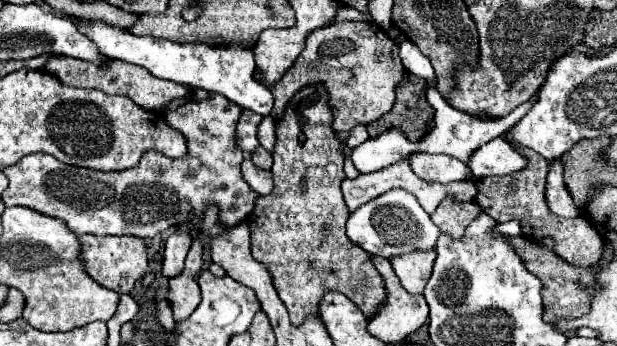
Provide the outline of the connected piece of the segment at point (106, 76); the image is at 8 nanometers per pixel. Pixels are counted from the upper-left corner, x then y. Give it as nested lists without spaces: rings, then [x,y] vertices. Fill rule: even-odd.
[[[53,56],[45,64],[45,70],[55,74],[63,84],[69,84],[75,88],[93,88],[93,90],[101,90],[105,94],[123,94],[123,96],[129,96],[143,110],[153,110],[153,112],[163,112],[163,108],[171,100],[189,98],[193,94],[193,90],[187,86],[159,80],[159,78],[151,76],[145,68],[133,66],[127,62],[119,62],[119,60],[113,60],[111,66],[107,66],[107,68],[95,68],[95,64],[87,64],[85,60],[75,60],[71,56]]]

